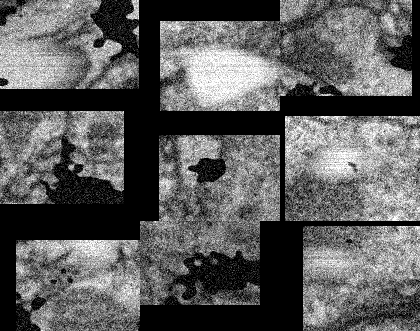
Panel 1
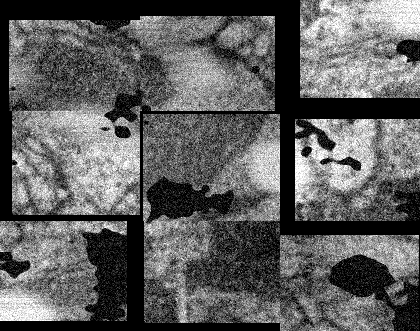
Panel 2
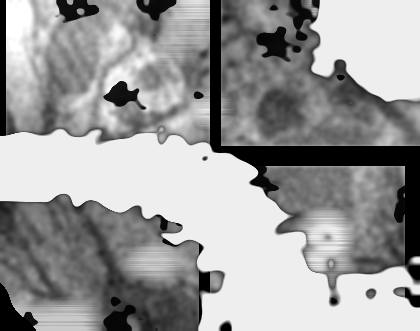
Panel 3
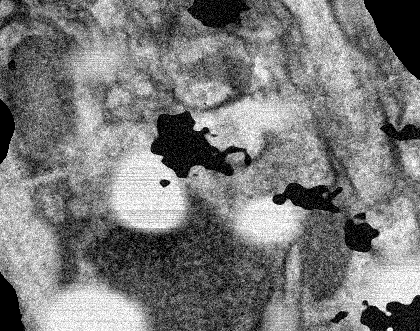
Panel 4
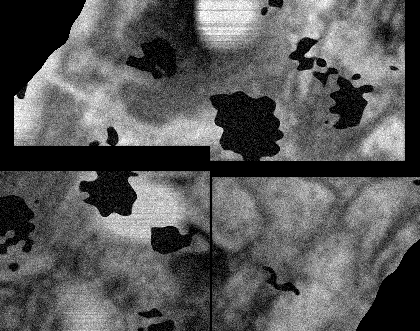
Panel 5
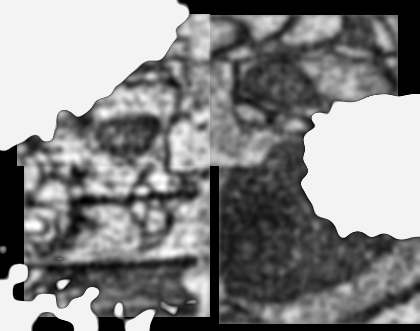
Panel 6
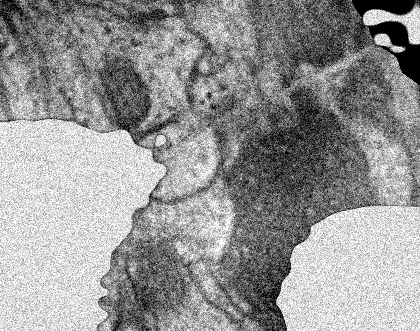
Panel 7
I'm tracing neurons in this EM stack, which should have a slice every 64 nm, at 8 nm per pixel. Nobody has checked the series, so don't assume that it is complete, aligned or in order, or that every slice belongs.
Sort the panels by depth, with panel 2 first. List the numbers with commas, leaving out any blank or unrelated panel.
2, 7, 6, 5, 4, 3, 1

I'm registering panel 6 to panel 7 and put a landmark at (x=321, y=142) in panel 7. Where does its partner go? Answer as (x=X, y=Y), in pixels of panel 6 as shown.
(x=247, y=268)

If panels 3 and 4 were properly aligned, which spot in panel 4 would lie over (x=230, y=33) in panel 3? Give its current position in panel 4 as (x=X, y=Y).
(x=118, y=99)

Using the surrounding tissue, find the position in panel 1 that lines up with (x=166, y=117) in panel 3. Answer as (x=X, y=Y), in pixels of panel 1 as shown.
(x=175, y=164)

